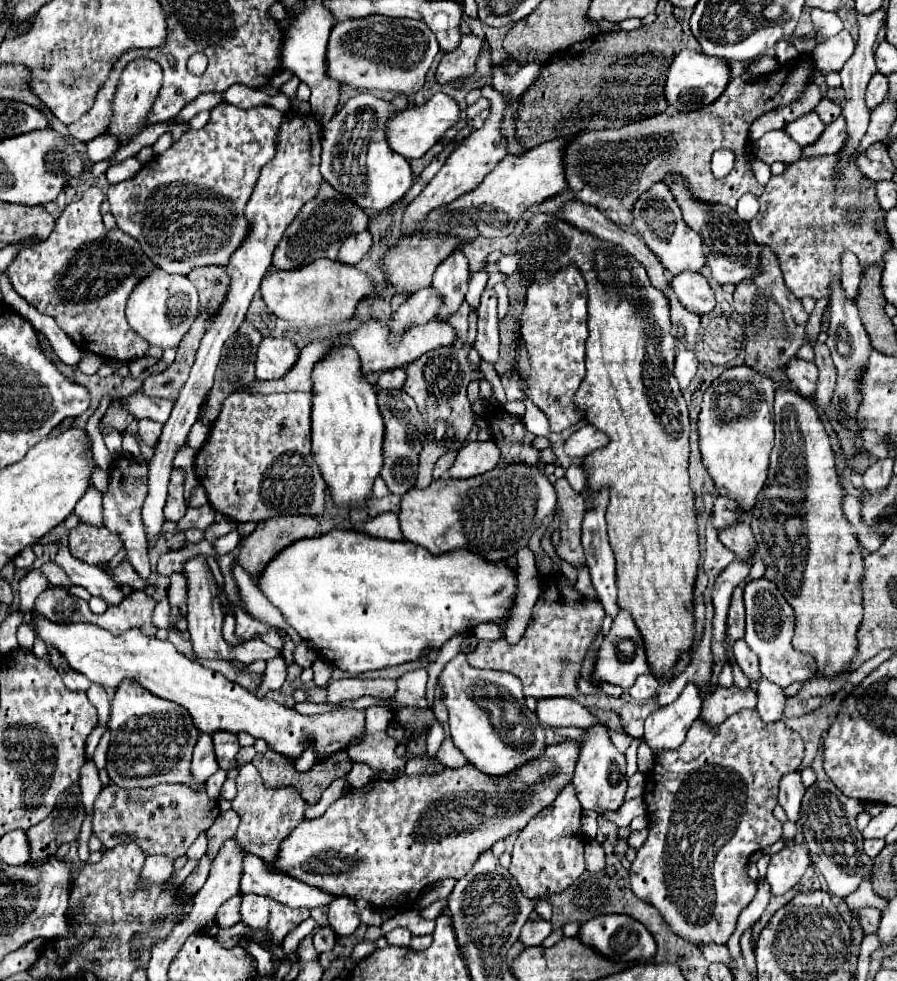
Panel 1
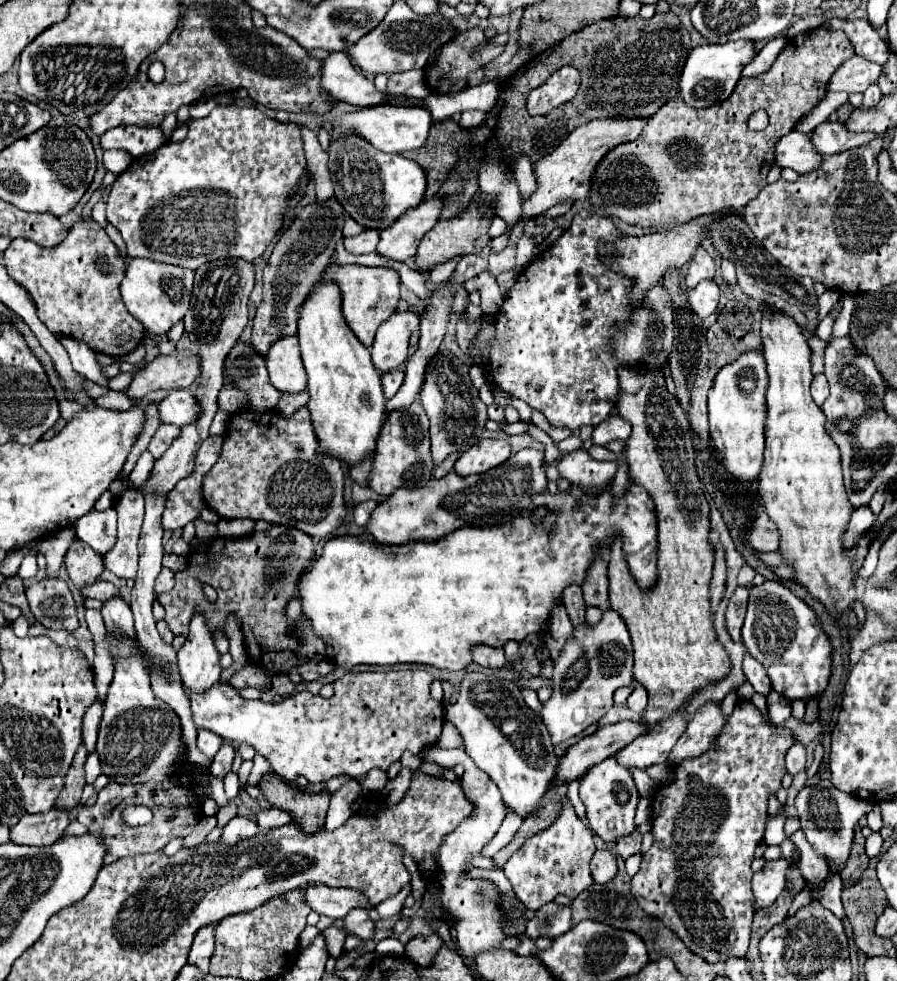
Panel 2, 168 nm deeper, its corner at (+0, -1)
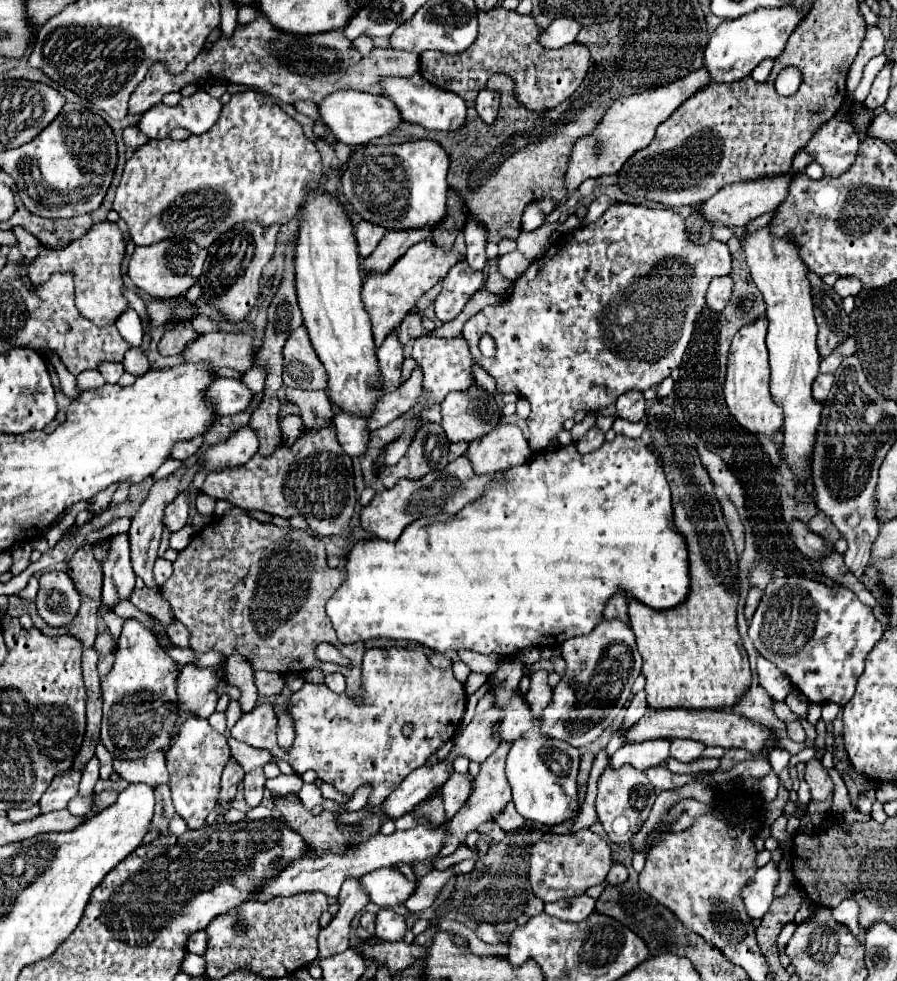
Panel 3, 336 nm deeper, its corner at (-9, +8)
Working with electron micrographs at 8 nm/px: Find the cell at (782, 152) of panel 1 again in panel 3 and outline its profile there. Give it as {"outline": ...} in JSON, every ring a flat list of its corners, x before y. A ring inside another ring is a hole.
{"outline":[[832,118,826,126,820,126,804,150,824,168,826,176,840,176,856,158,860,138,850,122]]}

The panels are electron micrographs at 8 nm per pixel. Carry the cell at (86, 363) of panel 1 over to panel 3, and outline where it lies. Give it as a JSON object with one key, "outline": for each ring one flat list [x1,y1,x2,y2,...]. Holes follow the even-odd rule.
{"outline":[[130,348,130,350,126,352,122,364,124,364,124,370,130,372,130,374,134,374,134,376,142,376,142,374,146,374,148,368,150,368,150,362,148,362,146,354,144,354,140,348]]}

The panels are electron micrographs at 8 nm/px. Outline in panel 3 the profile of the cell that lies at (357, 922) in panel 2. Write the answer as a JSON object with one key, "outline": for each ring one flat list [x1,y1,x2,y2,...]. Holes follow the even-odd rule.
{"outline":[[392,908,390,910,380,910,376,914,376,936,380,940,388,940,388,942,398,942,402,940,406,932,406,922,404,916,396,914]]}

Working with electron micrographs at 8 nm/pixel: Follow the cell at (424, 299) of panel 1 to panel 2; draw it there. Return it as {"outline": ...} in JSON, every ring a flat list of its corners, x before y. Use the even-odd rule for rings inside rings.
{"outline":[[395,313,381,323,371,347,371,361,379,373,401,367,409,357,409,335,419,325,417,313]]}

